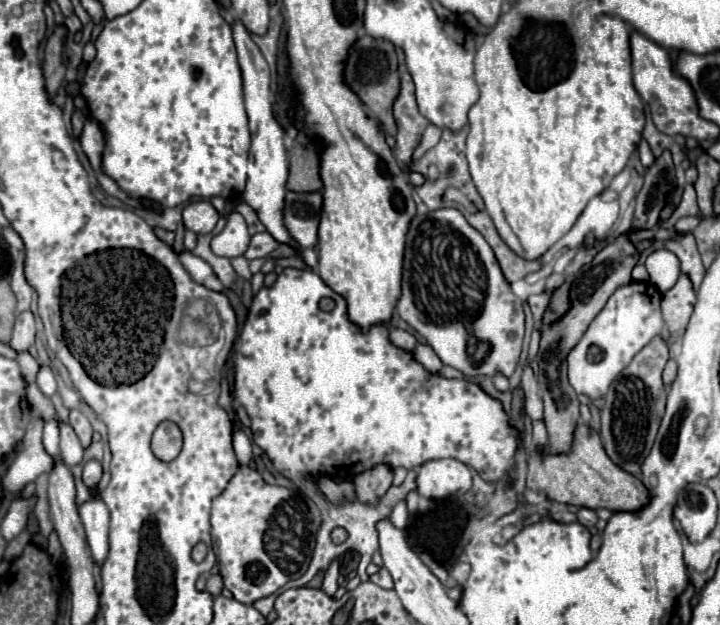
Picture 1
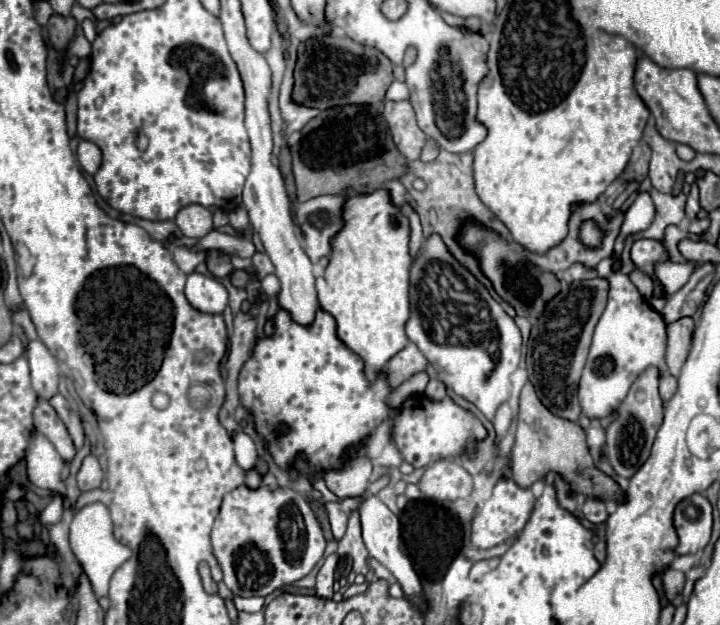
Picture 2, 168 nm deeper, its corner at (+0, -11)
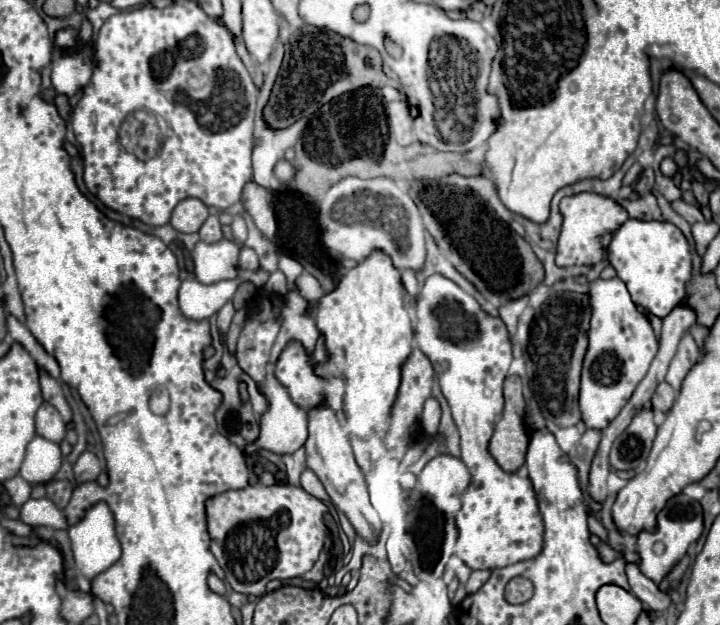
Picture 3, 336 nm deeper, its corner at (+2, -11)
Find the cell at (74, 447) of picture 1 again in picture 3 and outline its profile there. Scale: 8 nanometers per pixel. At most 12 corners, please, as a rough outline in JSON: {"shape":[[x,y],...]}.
{"shape":[[48,402],[36,412],[36,434],[56,444],[66,436],[62,416]]}

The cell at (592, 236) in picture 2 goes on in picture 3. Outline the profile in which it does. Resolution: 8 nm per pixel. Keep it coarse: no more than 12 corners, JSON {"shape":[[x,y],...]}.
{"shape":[[582,192],[560,202],[556,264],[598,264],[628,214]]}

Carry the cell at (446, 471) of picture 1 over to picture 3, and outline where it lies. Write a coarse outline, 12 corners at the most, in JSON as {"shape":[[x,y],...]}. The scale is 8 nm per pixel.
{"shape":[[436,456],[418,474],[430,496],[456,496],[470,486],[466,464]]}

